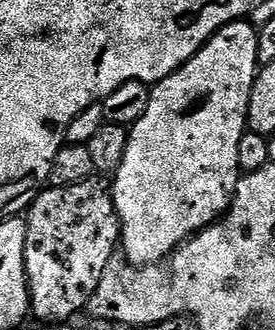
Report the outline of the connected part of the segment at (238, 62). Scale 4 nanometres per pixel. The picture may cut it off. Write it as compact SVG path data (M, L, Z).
M252 21L232 22L214 34L191 61L183 63L175 73L150 89L151 104L147 104L147 112L129 130L127 156L123 156L123 164L119 164L111 178L115 208L121 221L120 245L124 257L133 265L164 263L194 234L224 218L233 203L233 194L242 177L237 142L247 132L251 88L259 69L257 31Z

